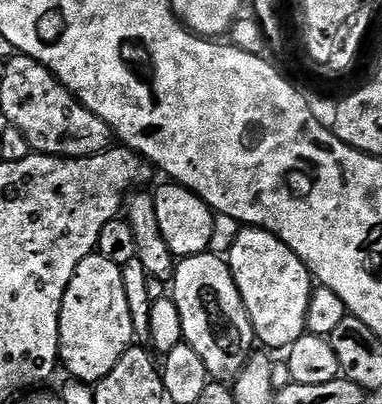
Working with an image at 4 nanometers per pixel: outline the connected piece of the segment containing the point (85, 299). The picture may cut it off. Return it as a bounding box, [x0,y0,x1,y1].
[59,253,136,385]

